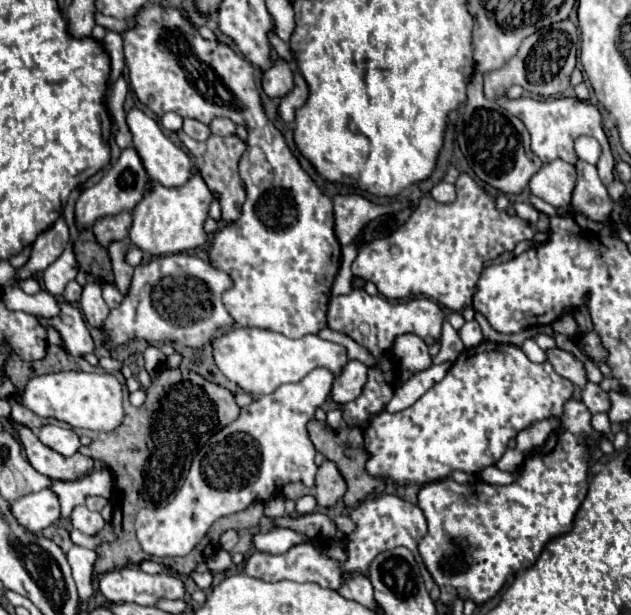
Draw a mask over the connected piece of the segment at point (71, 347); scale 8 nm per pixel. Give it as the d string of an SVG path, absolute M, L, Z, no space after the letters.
M60 302L60 316L56 318L40 318L40 322L44 326L54 326L60 334L62 334L62 340L66 342L66 350L72 354L72 356L84 356L88 352L94 350L94 342L92 342L92 336L84 324L84 318L80 314L80 310L68 302Z

